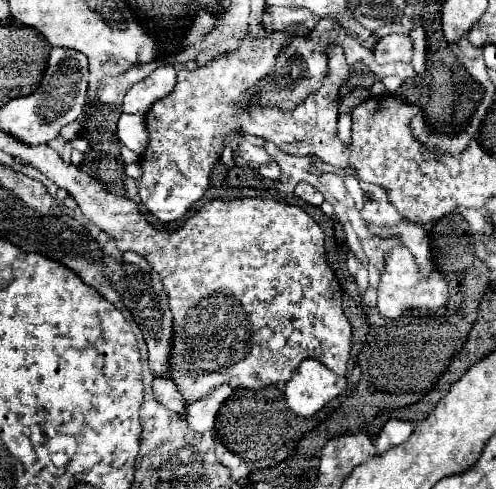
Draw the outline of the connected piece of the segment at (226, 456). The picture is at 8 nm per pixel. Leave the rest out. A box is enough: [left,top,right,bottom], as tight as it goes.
[217,439,241,469]

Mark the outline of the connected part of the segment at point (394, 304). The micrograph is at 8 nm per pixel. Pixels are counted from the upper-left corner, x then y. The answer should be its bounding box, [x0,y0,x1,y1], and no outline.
[377,249,447,319]

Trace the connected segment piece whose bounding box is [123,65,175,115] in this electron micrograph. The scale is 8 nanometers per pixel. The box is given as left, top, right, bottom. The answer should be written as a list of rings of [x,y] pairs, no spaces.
[[[173,65],[157,67],[149,77],[135,83],[125,99],[123,99],[123,113],[145,115],[151,105],[163,97],[167,97],[175,89],[175,69]]]

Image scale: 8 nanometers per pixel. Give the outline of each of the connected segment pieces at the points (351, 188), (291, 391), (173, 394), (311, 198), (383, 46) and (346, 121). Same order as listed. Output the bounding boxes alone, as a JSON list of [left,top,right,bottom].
[[344,177,364,209],[285,359,345,417],[153,377,187,415],[295,183,325,205],[375,35,411,65],[339,115,351,145]]

